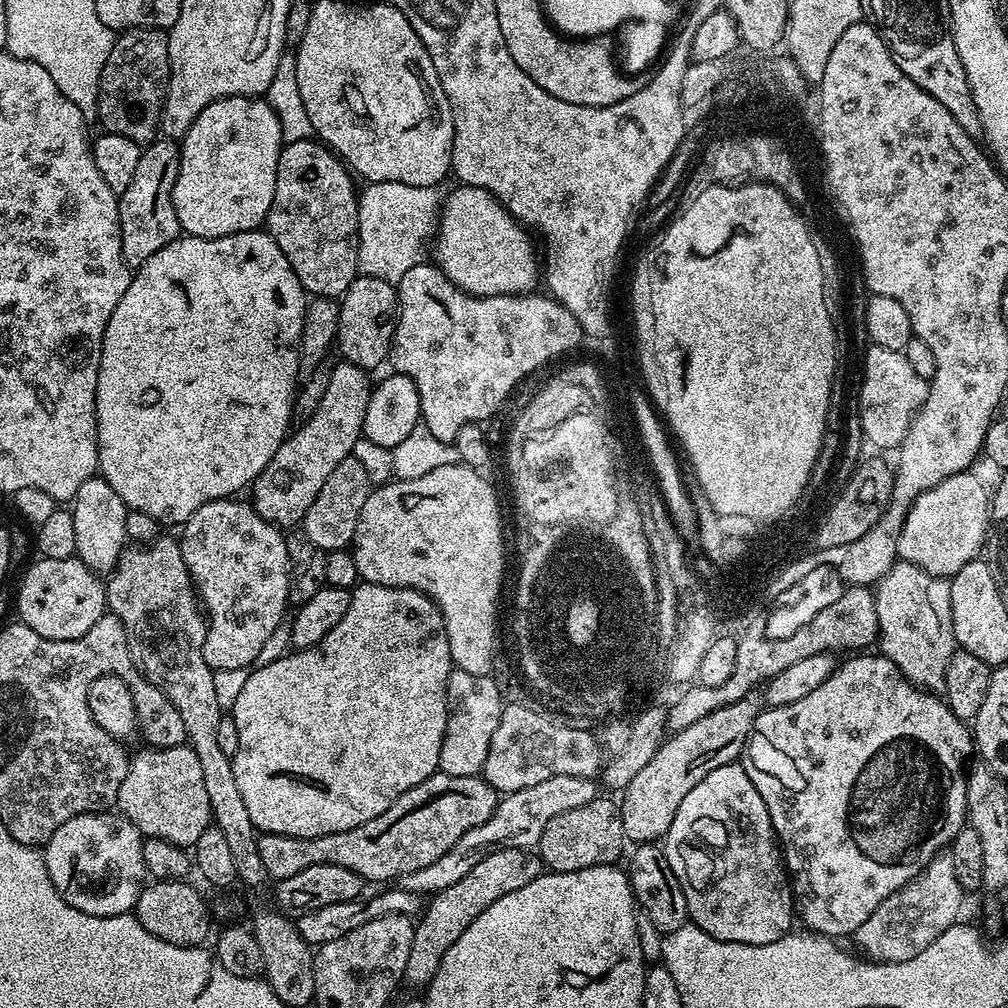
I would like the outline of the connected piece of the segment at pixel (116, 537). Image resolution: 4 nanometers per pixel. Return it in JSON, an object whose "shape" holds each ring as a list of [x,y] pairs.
{"shape":[[[97,474],[82,482],[80,495],[70,502],[70,511],[74,518],[76,559],[81,560],[91,572],[111,573],[130,540],[126,530],[126,518],[130,511],[128,505],[118,498],[118,494],[114,494],[114,486]]]}

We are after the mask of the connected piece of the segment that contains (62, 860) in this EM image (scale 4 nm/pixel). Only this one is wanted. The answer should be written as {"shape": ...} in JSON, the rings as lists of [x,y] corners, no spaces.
{"shape":[[[115,811],[87,812],[81,816],[70,818],[70,822],[62,822],[58,830],[43,845],[44,865],[50,874],[50,882],[58,890],[58,894],[74,910],[82,910],[82,914],[95,916],[122,916],[135,909],[140,890],[146,883],[146,871],[143,860],[144,840],[140,831],[122,815]]]}

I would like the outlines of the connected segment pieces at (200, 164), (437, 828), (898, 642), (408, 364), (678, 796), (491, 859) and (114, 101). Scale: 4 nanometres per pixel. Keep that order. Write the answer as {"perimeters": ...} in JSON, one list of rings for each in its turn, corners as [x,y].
{"perimeters":[[[[231,96],[215,100],[202,110],[202,114],[198,114],[198,118],[194,118],[179,145],[180,165],[172,201],[181,233],[209,240],[239,232],[254,232],[267,221],[268,211],[274,202],[282,141],[279,120],[264,98]]],[[[437,770],[433,776],[426,778],[422,782],[418,782],[418,786],[414,786],[410,790],[406,790],[406,794],[402,794],[390,806],[390,810],[386,810],[382,814],[378,814],[378,818],[370,818],[370,822],[362,822],[362,826],[354,826],[354,830],[342,830],[338,834],[322,834],[314,838],[306,838],[300,840],[297,836],[274,836],[264,834],[257,839],[258,854],[262,858],[262,866],[265,873],[269,877],[273,876],[273,881],[279,882],[286,878],[294,878],[294,874],[298,874],[302,870],[306,870],[310,866],[318,866],[319,864],[329,864],[330,866],[346,866],[346,870],[354,870],[354,874],[358,874],[366,882],[372,880],[388,880],[384,882],[394,882],[400,877],[408,875],[414,870],[422,870],[422,866],[430,866],[430,862],[438,862],[438,858],[442,858],[442,854],[446,854],[446,850],[450,850],[457,842],[458,838],[462,838],[462,834],[466,834],[474,826],[482,826],[482,822],[486,822],[486,818],[490,818],[490,814],[494,814],[498,803],[498,793],[496,789],[487,784],[480,776],[467,776],[466,778],[458,778],[451,776],[445,772]]],[[[897,562],[875,585],[874,595],[879,651],[893,660],[900,671],[919,687],[925,690],[943,689],[946,666],[950,666],[950,658],[958,651],[950,606],[949,581],[943,576],[930,574],[914,564]]],[[[432,262],[415,264],[402,274],[396,290],[398,311],[390,364],[396,367],[393,369],[399,375],[409,376],[414,382],[420,399],[423,427],[428,428],[434,438],[452,442],[460,426],[490,419],[523,376],[530,375],[547,360],[575,346],[578,329],[574,314],[570,314],[570,310],[563,308],[557,300],[547,295],[536,295],[471,296],[453,286],[450,278],[446,278]]],[[[755,695],[744,696],[730,706],[722,706],[714,710],[714,714],[706,714],[706,718],[698,718],[690,726],[680,732],[672,732],[660,745],[659,750],[634,774],[634,778],[622,790],[624,797],[619,797],[618,807],[622,818],[622,830],[629,841],[646,844],[659,841],[670,830],[670,822],[674,822],[674,814],[678,814],[678,806],[682,806],[682,798],[710,774],[710,770],[718,770],[718,766],[735,764],[745,751],[748,736],[752,733],[752,724],[762,711],[762,704]]],[[[505,846],[483,856],[472,867],[470,874],[466,874],[466,878],[458,878],[454,886],[446,886],[446,890],[435,893],[415,921],[414,943],[410,945],[410,958],[406,958],[403,983],[420,989],[431,984],[434,974],[438,974],[438,966],[442,966],[442,958],[446,958],[446,950],[450,950],[450,946],[462,938],[466,926],[470,926],[470,922],[474,922],[474,918],[478,918],[478,914],[482,914],[490,902],[498,902],[502,894],[522,890],[526,882],[534,882],[534,878],[543,876],[545,871],[546,865],[535,851]]],[[[129,28],[121,31],[112,41],[110,58],[106,58],[106,66],[102,66],[96,116],[104,123],[103,131],[125,136],[141,146],[157,139],[160,112],[164,109],[164,99],[168,93],[168,79],[171,73],[168,33],[165,29]]]]}

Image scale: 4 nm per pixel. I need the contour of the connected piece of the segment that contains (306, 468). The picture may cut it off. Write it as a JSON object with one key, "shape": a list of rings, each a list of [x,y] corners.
{"shape":[[[340,362],[335,365],[316,412],[300,424],[296,433],[285,435],[266,470],[262,470],[250,485],[252,509],[263,520],[281,530],[295,529],[303,521],[306,510],[314,506],[314,498],[318,498],[318,490],[322,490],[334,466],[352,455],[352,447],[361,439],[364,430],[366,406],[373,390],[368,376],[365,369],[353,364]]]}

